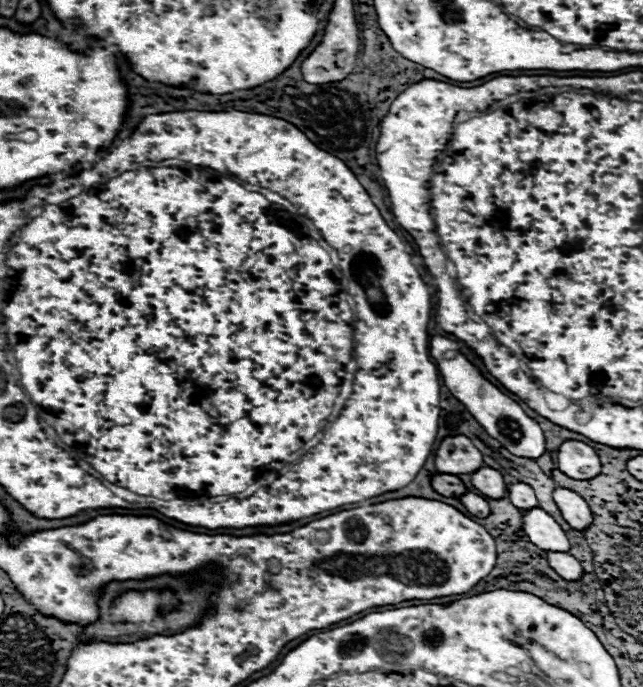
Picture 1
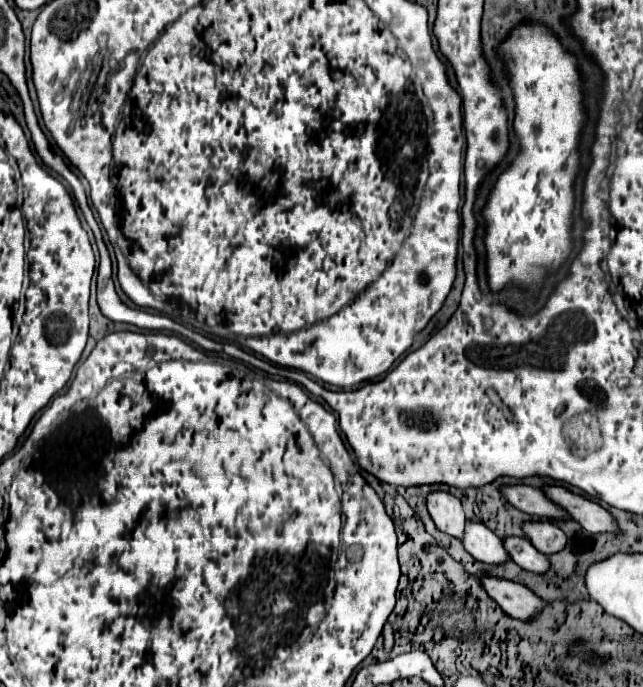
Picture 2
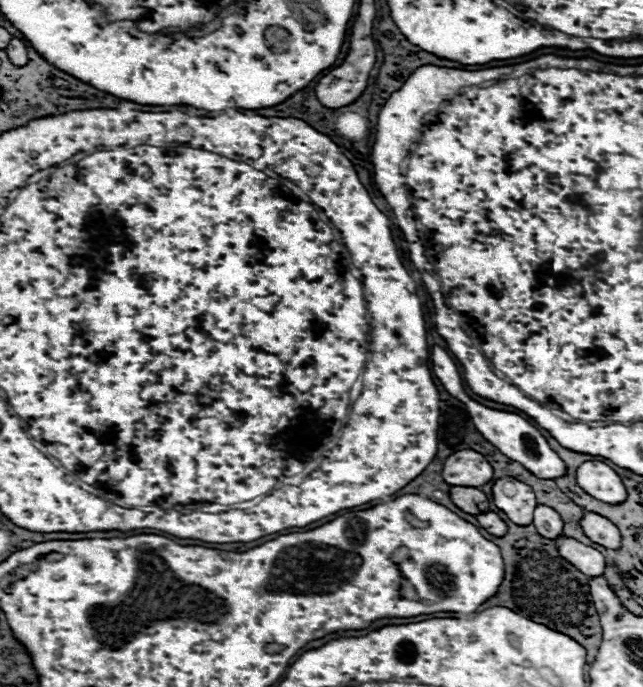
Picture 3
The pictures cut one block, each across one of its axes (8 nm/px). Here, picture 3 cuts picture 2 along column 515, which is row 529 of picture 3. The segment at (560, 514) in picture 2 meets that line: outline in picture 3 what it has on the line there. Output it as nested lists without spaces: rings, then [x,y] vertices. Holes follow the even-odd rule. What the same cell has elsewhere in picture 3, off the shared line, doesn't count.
[[[484,512],[484,514],[478,514],[476,518],[478,518],[480,526],[482,526],[486,532],[490,532],[490,534],[494,534],[494,536],[506,534],[506,524],[504,524],[504,520],[502,520],[496,512]]]

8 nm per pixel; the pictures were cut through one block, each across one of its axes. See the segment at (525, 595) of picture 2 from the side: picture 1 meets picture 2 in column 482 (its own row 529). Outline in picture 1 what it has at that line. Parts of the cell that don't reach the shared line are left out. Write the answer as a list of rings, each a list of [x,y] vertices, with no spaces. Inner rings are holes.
[[[556,488],[554,490],[554,502],[560,508],[562,516],[566,518],[566,522],[570,522],[570,526],[574,526],[576,530],[582,530],[582,532],[590,528],[594,514],[588,508],[588,504],[584,502],[584,498],[574,494],[572,490]]]

